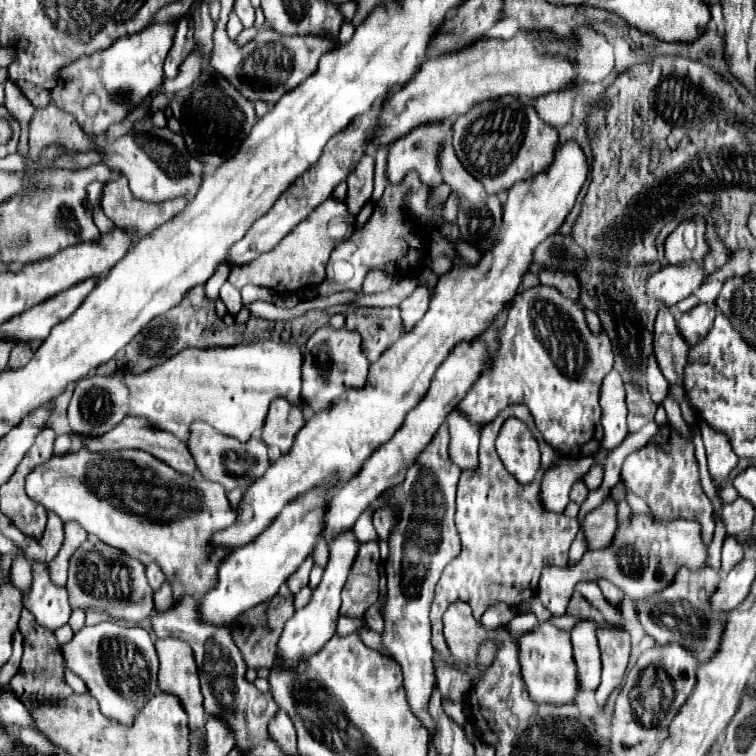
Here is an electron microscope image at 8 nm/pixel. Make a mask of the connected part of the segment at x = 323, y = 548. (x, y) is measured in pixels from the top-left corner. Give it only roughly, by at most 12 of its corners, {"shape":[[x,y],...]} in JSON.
{"shape":[[317,542],[313,560],[317,566],[327,564],[327,542]]}

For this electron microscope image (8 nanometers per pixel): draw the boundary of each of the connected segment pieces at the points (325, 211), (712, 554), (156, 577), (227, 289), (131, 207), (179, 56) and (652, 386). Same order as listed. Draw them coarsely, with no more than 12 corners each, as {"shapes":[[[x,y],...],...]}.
{"shapes":[[[329,198],[271,252],[231,270],[229,282],[295,292],[323,282],[335,240],[351,218]],[[722,520],[708,547],[706,566],[720,570],[721,548],[726,536]],[[147,566],[147,580],[153,590],[163,586],[165,578],[159,566]],[[229,282],[221,286],[221,300],[229,314],[241,310],[241,294]],[[127,180],[105,184],[101,208],[115,226],[137,228],[135,244],[179,212],[139,200]],[[179,20],[163,70],[174,79],[193,50],[193,22]],[[655,356],[647,364],[647,390],[655,404],[667,396]]]}

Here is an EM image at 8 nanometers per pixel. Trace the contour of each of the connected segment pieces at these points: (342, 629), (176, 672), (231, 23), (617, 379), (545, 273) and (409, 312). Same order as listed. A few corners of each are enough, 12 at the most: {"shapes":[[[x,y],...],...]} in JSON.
{"shapes":[[[340,615],[336,632],[346,636],[364,626],[362,619]],[[157,638],[159,688],[179,696],[205,742],[207,714],[191,646]],[[232,11],[227,22],[227,34],[234,42],[243,30],[240,20]],[[611,370],[601,388],[607,450],[627,438],[621,376]],[[539,268],[541,284],[579,296],[579,282],[571,272]],[[417,286],[401,302],[405,330],[427,312],[429,288]]]}

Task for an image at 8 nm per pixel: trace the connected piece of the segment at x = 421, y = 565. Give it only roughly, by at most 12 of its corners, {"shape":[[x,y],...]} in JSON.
{"shape":[[447,424],[391,490],[383,644],[435,736],[429,608],[461,552]]}

